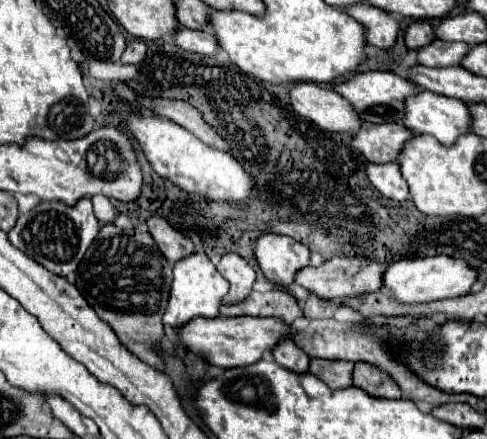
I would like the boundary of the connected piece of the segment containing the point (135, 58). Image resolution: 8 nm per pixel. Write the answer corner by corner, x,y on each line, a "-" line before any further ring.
131,40
131,42
127,42
127,48
125,48
123,56
121,56
121,62
123,64
139,64
145,58
145,50
147,50
145,42

